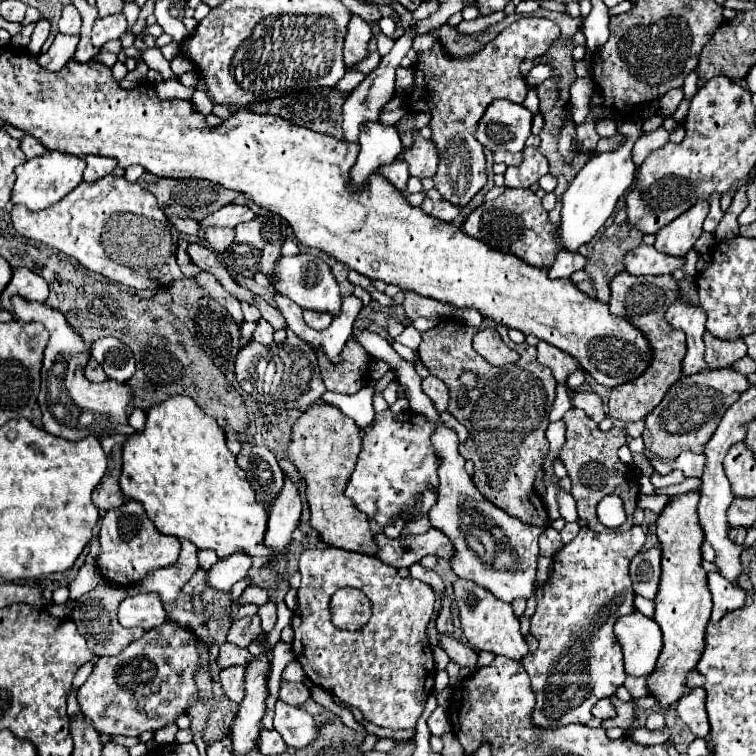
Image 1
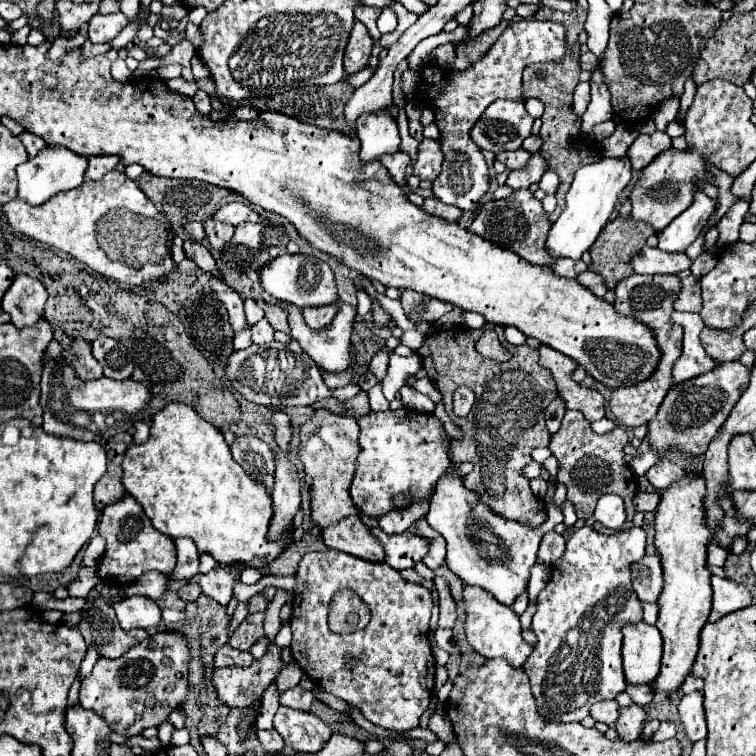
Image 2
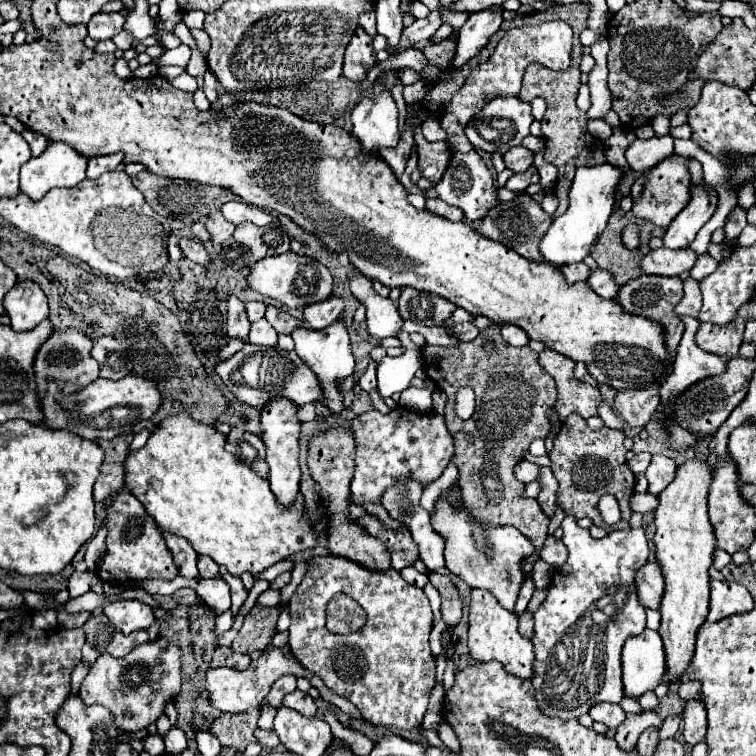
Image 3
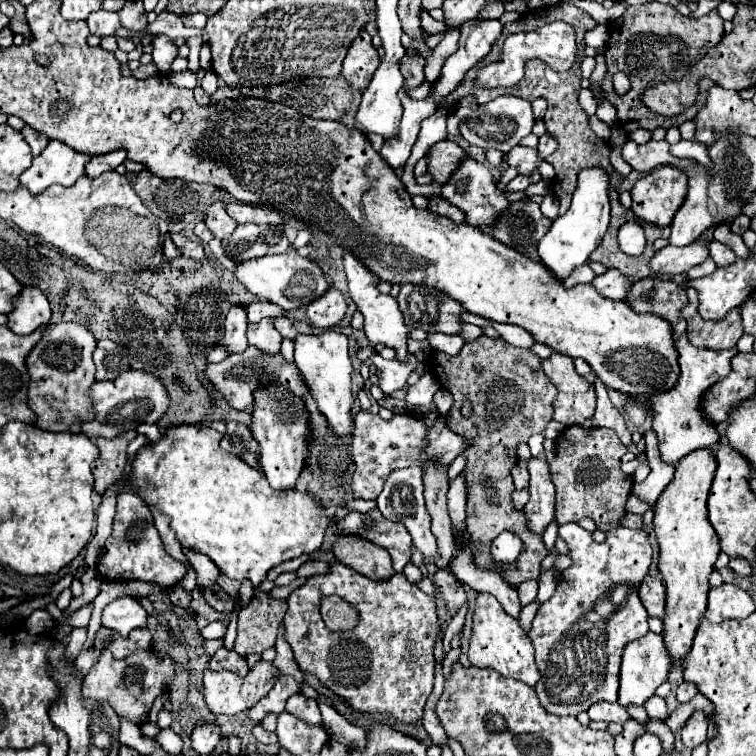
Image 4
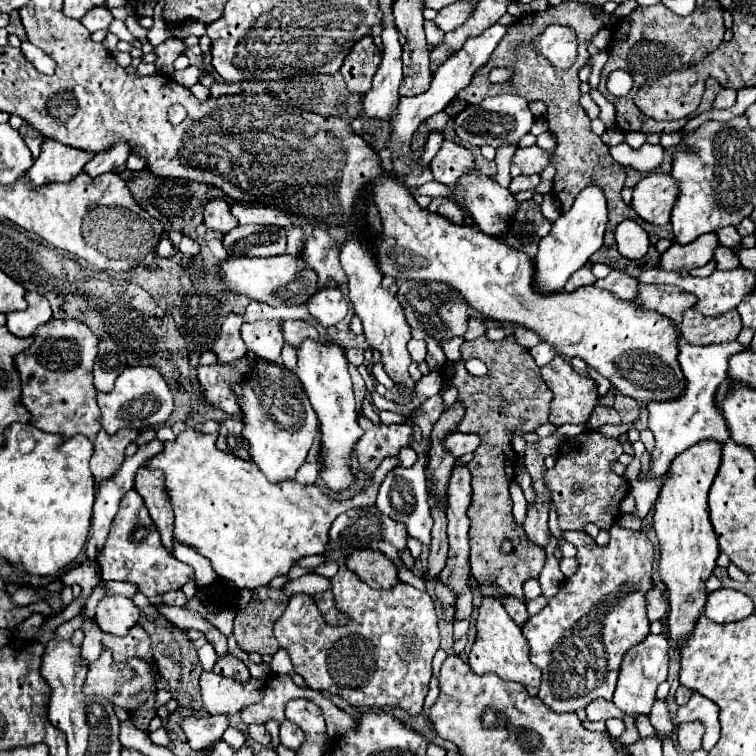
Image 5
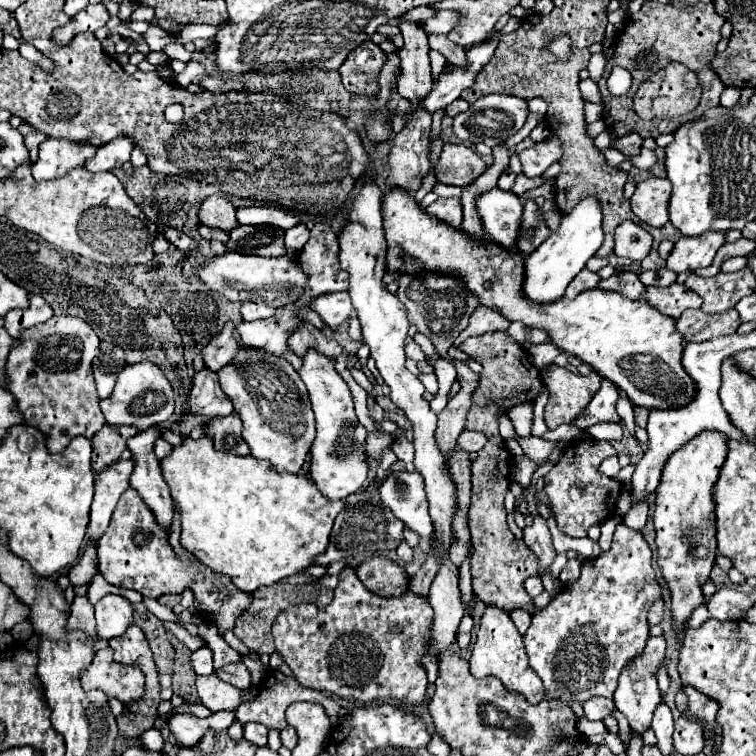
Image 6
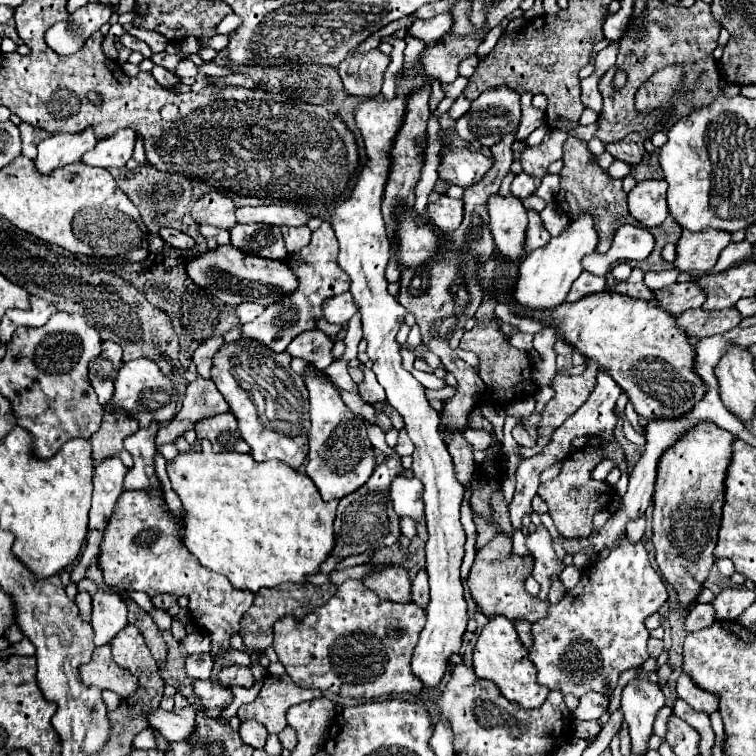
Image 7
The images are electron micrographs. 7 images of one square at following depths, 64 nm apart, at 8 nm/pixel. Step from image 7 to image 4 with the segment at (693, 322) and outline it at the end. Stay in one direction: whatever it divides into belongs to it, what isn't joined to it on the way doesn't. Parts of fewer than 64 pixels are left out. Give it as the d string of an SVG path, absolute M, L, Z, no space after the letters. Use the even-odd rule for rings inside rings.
M686 288L688 292L688 306L682 308L682 316L688 322L688 340L698 348L708 350L730 350L736 346L742 330L742 316L740 308L734 308L724 320L710 322L702 320L698 313L698 294L694 288Z

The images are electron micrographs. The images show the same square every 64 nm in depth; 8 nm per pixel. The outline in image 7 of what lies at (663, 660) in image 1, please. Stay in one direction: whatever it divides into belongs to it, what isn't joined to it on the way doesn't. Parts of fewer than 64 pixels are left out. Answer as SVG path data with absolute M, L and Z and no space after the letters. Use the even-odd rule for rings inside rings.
M702 422L668 448L658 462L658 480L652 502L652 544L656 548L660 572L676 590L678 606L686 612L696 604L700 588L716 560L714 548L720 528L722 492L732 442L734 436L730 432L710 422Z

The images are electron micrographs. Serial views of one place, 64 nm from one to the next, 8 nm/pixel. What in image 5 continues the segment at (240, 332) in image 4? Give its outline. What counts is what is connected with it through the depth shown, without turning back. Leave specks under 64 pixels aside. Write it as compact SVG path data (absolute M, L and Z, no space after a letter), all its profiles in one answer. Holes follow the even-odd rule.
M234 312L224 320L220 336L212 346L212 352L218 354L218 364L234 362L234 360L238 360L240 356L244 356L248 352L246 344L242 342L242 334L240 334L242 324L244 324L244 316L234 314Z

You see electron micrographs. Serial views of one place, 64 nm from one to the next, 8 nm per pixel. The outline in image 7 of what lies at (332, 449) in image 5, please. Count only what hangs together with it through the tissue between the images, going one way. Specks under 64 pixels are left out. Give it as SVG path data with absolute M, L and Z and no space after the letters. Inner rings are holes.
M308 370L304 374L306 388L310 392L310 452L308 452L308 464L306 474L312 478L316 488L320 490L322 498L328 500L340 500L346 494L358 490L374 472L374 448L366 436L366 428L362 422L354 416L354 412L346 406L342 400L340 388L334 384L334 380L328 374L316 374L314 370Z

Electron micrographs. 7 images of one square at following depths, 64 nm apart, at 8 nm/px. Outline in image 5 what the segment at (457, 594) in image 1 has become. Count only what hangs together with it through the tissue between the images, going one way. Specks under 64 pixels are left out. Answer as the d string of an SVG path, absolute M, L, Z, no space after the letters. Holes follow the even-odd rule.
M482 598L482 604L478 608L478 620L476 620L476 642L468 654L468 664L476 674L494 672L502 680L514 680L520 682L528 694L536 696L540 686L540 670L530 662L530 646L526 642L526 636L522 634L522 628L512 622L500 600L496 598Z

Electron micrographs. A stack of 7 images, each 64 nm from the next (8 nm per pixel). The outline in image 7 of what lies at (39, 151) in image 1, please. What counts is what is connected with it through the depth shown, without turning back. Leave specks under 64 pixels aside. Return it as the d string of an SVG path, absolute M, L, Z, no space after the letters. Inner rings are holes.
M20 122L18 128L20 128L20 136L22 136L22 154L34 160L34 158L36 158L36 146L38 146L42 140L46 140L50 134L48 134L46 130L34 128L34 126L26 124L26 122Z

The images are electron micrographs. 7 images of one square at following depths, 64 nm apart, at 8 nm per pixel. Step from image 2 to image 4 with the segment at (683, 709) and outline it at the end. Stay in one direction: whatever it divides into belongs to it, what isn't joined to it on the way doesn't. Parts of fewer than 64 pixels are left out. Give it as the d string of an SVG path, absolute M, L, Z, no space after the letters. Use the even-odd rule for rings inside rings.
M694 712L682 728L684 746L694 748L694 746L706 742L706 738L708 738L706 732L708 732L708 718L702 712Z

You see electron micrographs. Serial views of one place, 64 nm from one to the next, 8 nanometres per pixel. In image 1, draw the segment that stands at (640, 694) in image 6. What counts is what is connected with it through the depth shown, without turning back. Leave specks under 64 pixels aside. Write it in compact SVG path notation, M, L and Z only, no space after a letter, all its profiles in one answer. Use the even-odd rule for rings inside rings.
M634 612L616 620L614 634L624 652L626 672L634 676L648 676L662 650L660 626L642 612Z

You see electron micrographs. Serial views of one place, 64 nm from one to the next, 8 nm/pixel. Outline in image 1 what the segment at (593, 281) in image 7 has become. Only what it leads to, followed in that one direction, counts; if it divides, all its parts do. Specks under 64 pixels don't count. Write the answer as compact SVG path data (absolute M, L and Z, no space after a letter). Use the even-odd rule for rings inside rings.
M560 250L556 254L556 262L550 268L550 278L568 278L572 272L582 270L586 264L586 258L582 254L566 254L566 250Z

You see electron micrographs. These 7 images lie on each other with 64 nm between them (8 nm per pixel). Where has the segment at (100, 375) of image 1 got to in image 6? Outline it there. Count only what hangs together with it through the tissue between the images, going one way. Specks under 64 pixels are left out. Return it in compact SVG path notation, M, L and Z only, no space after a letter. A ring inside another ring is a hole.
M52 316L42 326L22 332L18 342L10 350L6 374L24 422L46 434L52 454L62 452L74 436L92 438L104 426L92 378L92 360L100 354L100 338L94 330L82 318Z

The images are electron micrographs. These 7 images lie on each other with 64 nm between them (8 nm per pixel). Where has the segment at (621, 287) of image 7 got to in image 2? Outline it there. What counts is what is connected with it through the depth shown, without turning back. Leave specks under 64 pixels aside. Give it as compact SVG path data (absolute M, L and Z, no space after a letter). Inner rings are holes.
M586 270L586 272L578 274L576 280L578 280L578 284L586 286L594 296L598 296L598 298L604 298L604 296L606 296L606 286L604 286L604 282L602 282L602 276L598 276L596 272Z

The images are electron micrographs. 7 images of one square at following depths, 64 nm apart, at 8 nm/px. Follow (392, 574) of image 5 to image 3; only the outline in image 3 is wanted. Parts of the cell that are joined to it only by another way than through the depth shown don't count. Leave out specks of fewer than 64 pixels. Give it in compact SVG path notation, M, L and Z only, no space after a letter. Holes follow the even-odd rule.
M334 426L324 432L314 434L308 440L308 468L318 484L320 492L326 494L324 502L320 504L320 516L328 522L328 550L336 556L346 556L370 570L388 570L390 556L386 546L378 542L374 536L366 534L362 526L358 526L350 512L348 512L348 496L350 496L350 482L354 472L354 432L346 426Z

